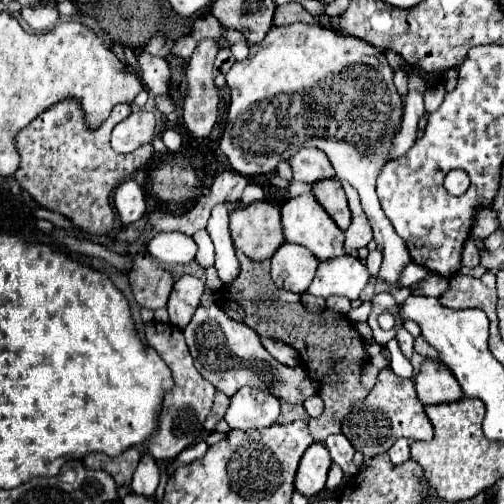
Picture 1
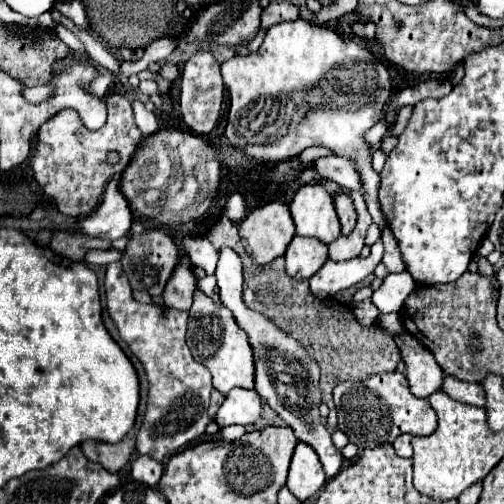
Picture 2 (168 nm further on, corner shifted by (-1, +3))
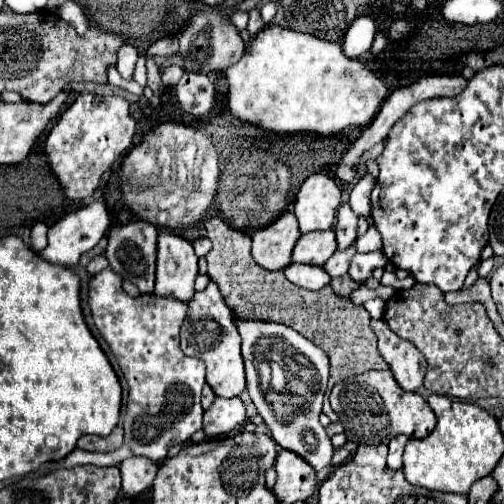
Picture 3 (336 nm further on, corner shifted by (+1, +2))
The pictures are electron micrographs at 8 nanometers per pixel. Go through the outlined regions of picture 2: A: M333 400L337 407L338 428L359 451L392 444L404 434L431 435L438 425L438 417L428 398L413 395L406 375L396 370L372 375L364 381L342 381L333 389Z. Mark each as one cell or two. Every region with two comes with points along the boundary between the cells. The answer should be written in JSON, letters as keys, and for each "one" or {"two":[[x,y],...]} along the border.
{"A":"one"}

